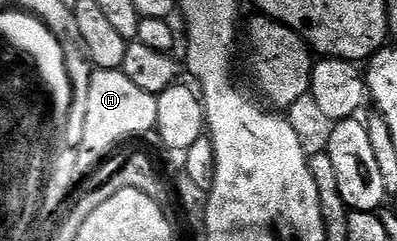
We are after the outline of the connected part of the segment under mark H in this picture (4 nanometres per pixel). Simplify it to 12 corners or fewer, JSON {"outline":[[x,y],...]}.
{"outline":[[92,73],[76,175],[156,128],[158,96]]}

